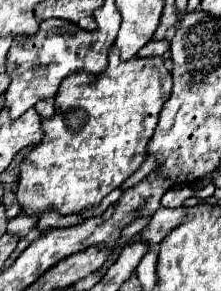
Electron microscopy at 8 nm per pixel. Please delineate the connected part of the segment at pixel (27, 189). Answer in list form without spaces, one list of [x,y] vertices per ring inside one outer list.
[[[116,47],[110,49],[110,63],[106,67],[104,73],[100,73],[100,77],[88,77],[86,73],[72,73],[64,79],[64,85],[60,85],[60,93],[56,93],[56,115],[50,117],[50,119],[44,119],[42,121],[42,129],[46,133],[46,137],[40,141],[40,145],[36,145],[34,149],[30,149],[22,163],[20,163],[20,179],[18,179],[18,191],[16,191],[16,197],[18,197],[18,203],[22,205],[22,211],[28,213],[28,215],[40,215],[44,213],[46,209],[54,209],[58,211],[60,215],[70,215],[70,213],[80,213],[82,209],[88,209],[92,205],[98,205],[110,191],[118,189],[146,159],[146,147],[148,147],[148,141],[156,129],[156,123],[158,123],[158,115],[160,115],[160,109],[162,105],[168,101],[172,93],[172,75],[170,71],[166,69],[166,61],[164,57],[132,57],[128,61],[122,61],[120,59],[120,53],[116,53]]]

